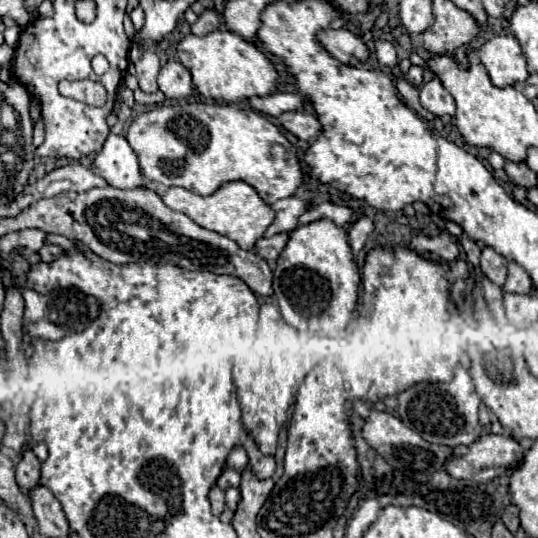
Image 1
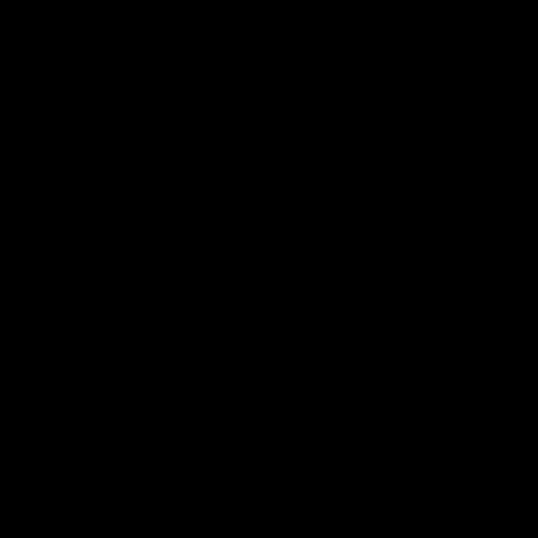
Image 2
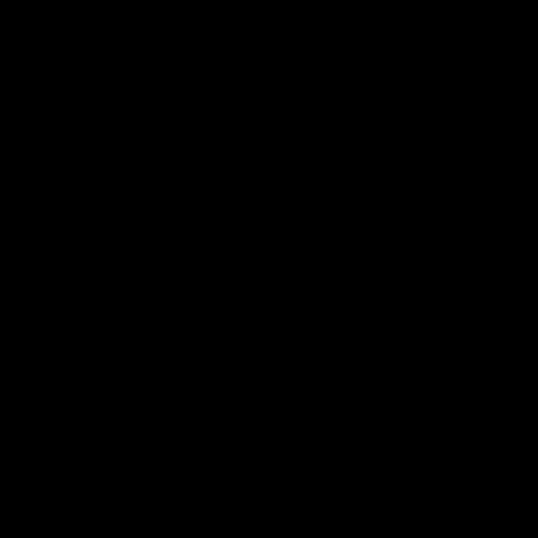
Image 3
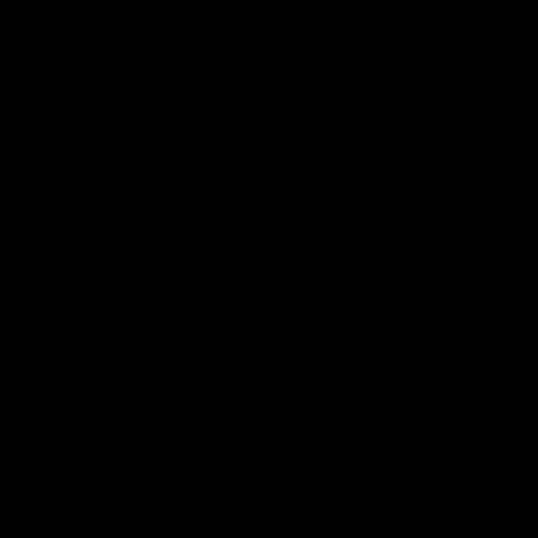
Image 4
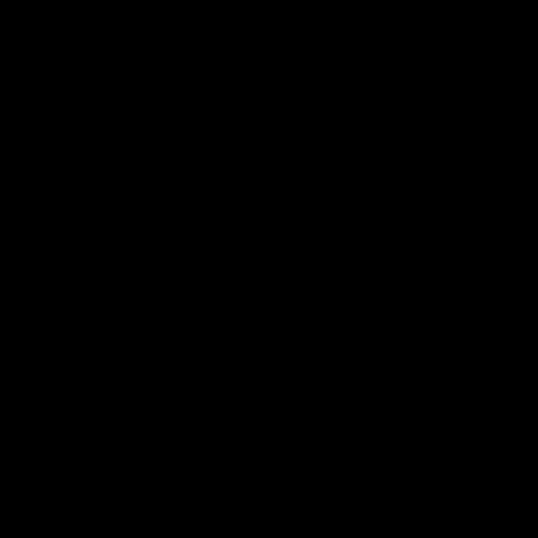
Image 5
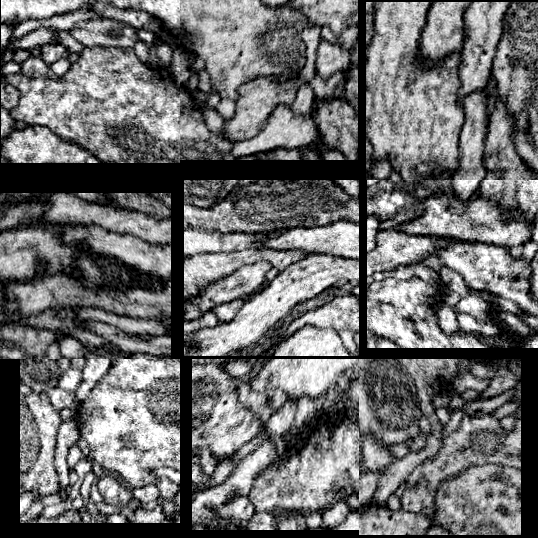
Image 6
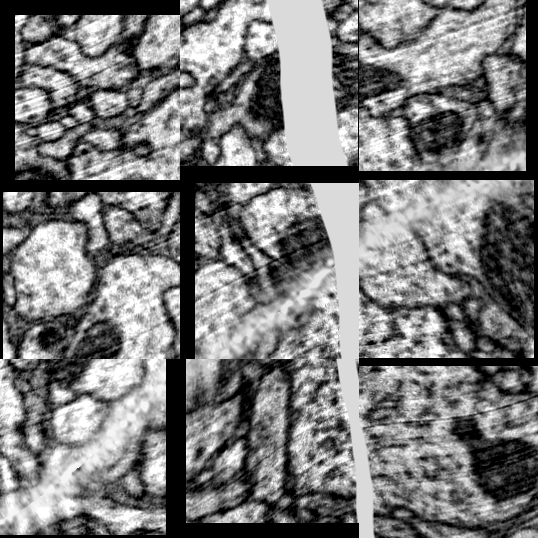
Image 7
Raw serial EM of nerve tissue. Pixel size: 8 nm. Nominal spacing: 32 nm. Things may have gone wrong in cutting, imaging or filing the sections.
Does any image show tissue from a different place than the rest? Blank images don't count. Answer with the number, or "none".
6

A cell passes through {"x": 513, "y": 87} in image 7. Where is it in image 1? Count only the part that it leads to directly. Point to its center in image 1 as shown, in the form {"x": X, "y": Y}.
{"x": 478, "y": 463}

